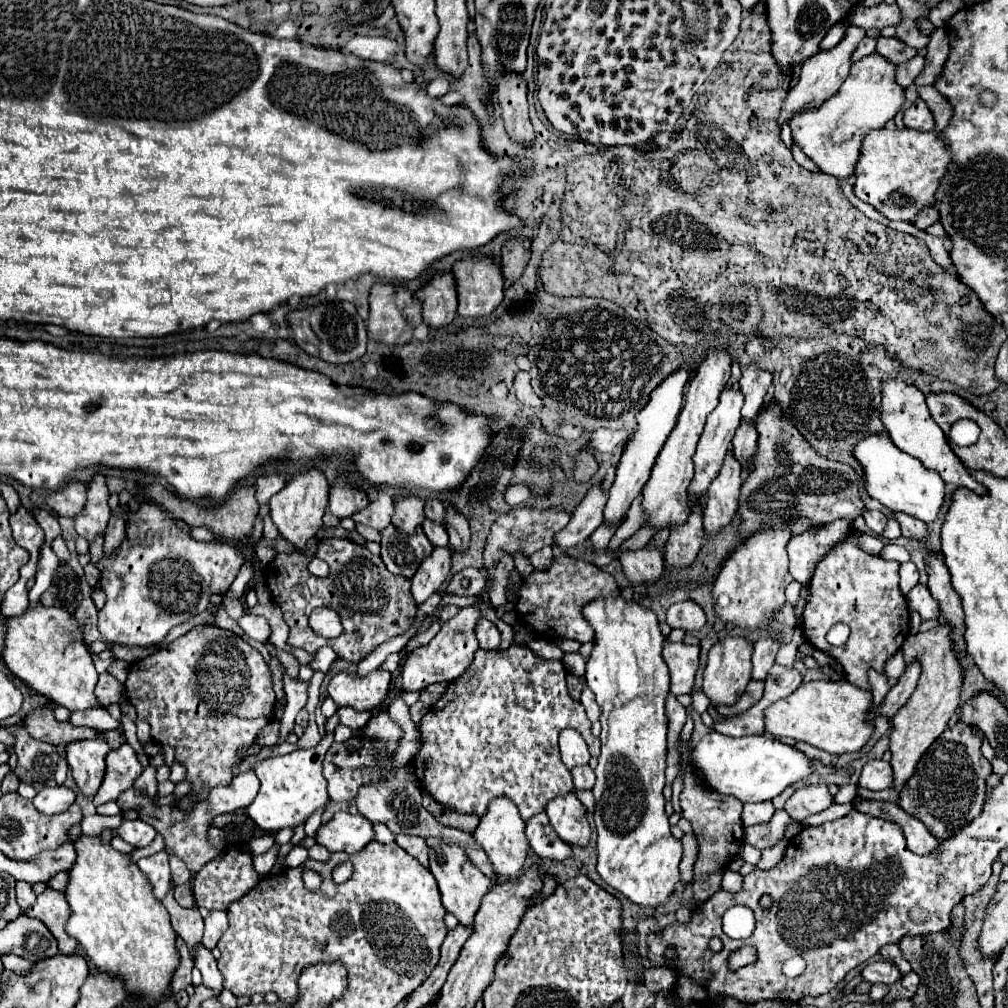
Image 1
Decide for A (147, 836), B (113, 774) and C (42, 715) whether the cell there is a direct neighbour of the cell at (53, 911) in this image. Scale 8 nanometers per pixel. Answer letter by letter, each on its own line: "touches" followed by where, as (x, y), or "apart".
A: apart
B: apart
C: apart

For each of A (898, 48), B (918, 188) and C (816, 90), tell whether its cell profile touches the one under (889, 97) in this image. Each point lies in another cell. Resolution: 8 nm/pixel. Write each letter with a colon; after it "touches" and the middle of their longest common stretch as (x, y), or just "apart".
A: touches (886, 58)
B: touches (860, 146)
C: touches (826, 99)

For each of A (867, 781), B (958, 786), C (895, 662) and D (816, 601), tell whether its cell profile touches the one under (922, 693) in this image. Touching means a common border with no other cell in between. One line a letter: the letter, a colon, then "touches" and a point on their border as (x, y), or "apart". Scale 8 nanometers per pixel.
A: touches (885, 788)
B: touches (918, 761)
C: touches (903, 657)
D: touches (904, 641)

